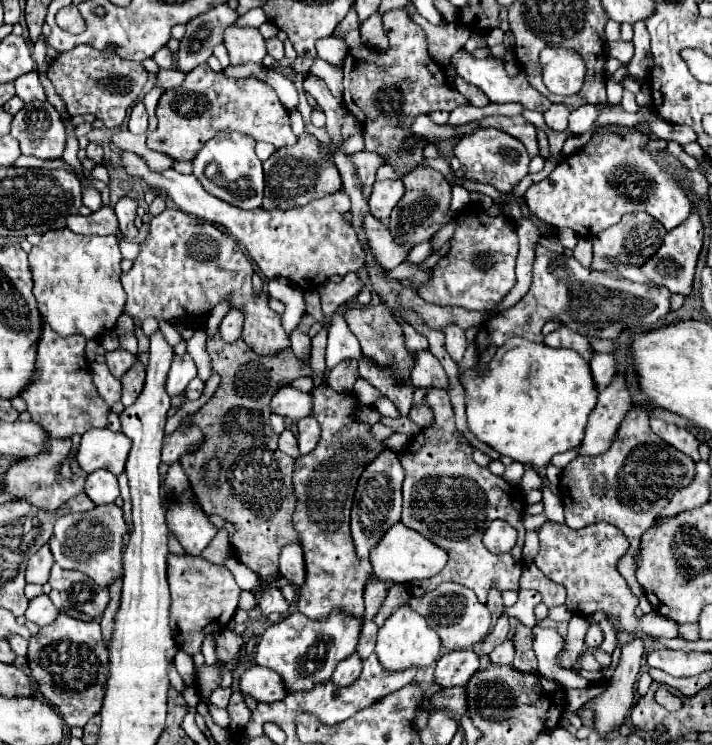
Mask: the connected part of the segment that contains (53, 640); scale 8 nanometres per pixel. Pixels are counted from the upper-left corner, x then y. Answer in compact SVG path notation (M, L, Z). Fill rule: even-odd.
M61 612L51 626L41 628L39 634L29 640L27 658L39 692L59 708L67 726L83 728L89 718L101 710L105 680L109 674L109 652L97 622L81 622Z

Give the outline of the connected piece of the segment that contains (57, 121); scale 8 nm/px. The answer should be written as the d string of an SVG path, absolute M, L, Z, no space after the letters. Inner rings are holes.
M29 102L13 118L11 136L21 144L21 152L41 160L61 158L65 148L65 126L49 102Z

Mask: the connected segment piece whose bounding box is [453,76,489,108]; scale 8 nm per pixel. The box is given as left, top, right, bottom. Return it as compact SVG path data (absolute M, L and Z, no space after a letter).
M459 76L453 80L453 86L455 86L455 88L457 88L457 90L459 90L459 92L461 92L461 94L463 94L471 104L473 104L473 106L481 106L481 108L483 108L483 106L489 104L489 98L487 98L487 96L485 96L477 86L467 84L467 82L461 80Z

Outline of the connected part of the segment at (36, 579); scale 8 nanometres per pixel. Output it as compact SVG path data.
M41 546L35 554L29 556L27 560L27 582L29 584L45 584L49 580L49 570L53 566L53 554L49 550L49 546Z

